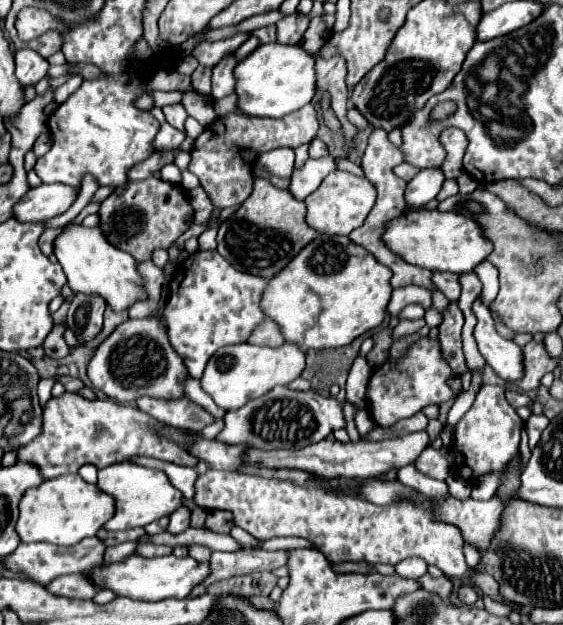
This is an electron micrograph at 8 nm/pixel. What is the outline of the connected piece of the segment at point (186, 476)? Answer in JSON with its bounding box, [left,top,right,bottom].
[134,457,198,499]

